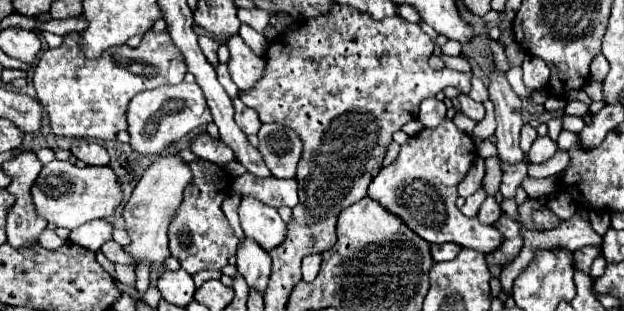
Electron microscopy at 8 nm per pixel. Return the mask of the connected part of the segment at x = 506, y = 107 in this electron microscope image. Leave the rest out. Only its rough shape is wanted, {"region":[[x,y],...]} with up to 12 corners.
{"region":[[492,72],[490,100],[496,106],[498,154],[524,160],[518,146],[520,98],[504,74]]}

